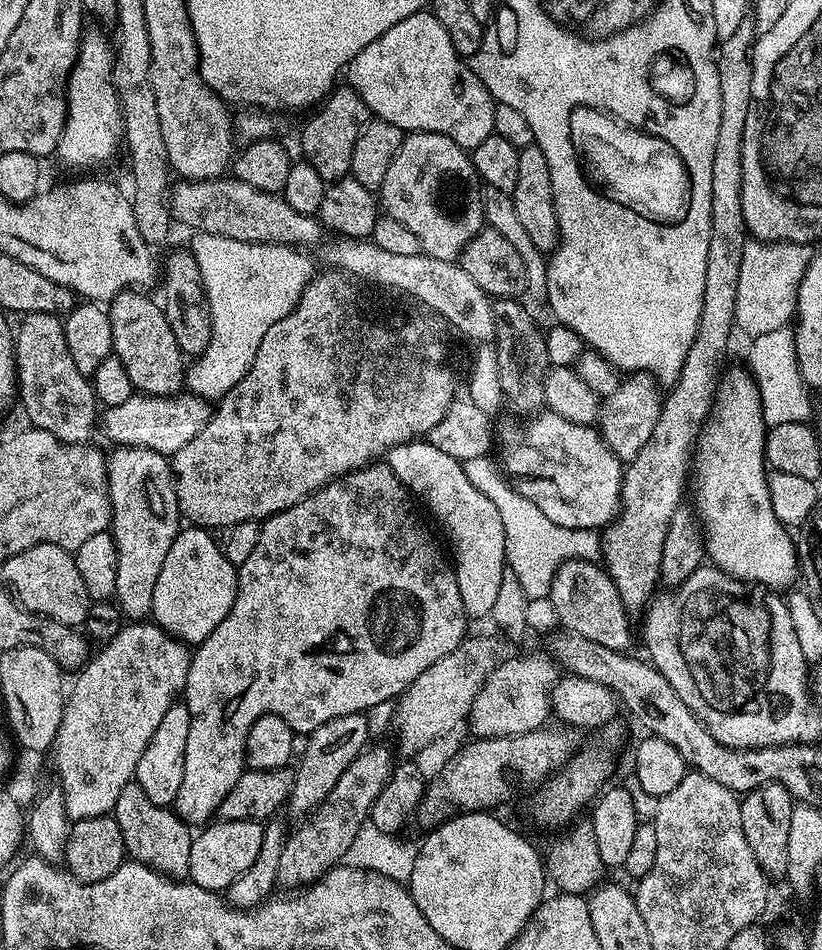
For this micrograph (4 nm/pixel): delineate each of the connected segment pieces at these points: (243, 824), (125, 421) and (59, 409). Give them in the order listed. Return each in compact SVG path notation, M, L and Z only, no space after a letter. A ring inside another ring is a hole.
M217 819L195 833L190 846L187 879L211 892L223 893L234 881L242 878L250 866L254 866L254 858L258 858L263 841L264 824L261 821Z
M134 394L122 402L122 406L104 408L102 412L102 428L104 436L113 440L113 445L126 448L145 448L171 458L206 422L212 419L213 409L209 401L191 394L173 396L147 396Z
M30 313L14 328L18 404L28 415L27 423L46 430L64 444L87 444L93 438L92 427L98 424L98 401L89 377L83 376L70 358L64 325L59 315Z

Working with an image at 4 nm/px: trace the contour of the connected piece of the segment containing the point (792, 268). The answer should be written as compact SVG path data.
M749 239L742 250L742 271L738 273L738 302L734 306L736 328L751 338L785 327L793 319L801 282L798 244L765 244Z

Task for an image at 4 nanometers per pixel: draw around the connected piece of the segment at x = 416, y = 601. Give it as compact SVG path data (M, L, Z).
M387 463L369 464L337 480L330 481L325 488L311 492L302 502L268 517L260 524L258 543L250 553L250 558L239 565L236 577L236 597L234 606L230 606L230 614L218 622L214 634L202 643L195 645L192 652L190 670L186 674L186 686L182 693L183 703L190 710L190 738L186 738L186 770L182 774L182 786L178 790L178 798L174 811L189 826L204 826L219 813L222 798L234 790L234 782L246 771L244 751L246 750L246 734L250 734L250 726L263 716L277 716L289 721L293 733L310 734L318 730L326 722L334 718L342 718L342 714L355 712L367 713L368 708L376 708L379 704L395 701L422 674L422 670L434 666L438 658L450 654L466 639L469 631L469 617L464 615L462 594L458 594L458 582L449 557L436 545L432 532L420 521L416 513L413 497L407 488L390 470Z

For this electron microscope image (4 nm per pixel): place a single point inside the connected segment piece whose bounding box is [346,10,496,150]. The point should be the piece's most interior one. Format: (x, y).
(411, 76)

